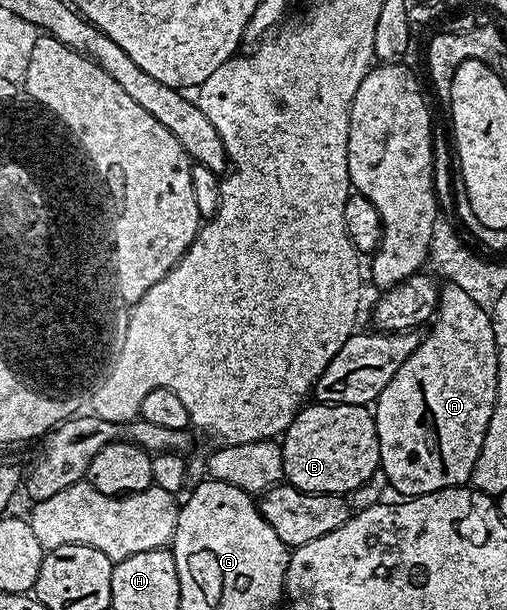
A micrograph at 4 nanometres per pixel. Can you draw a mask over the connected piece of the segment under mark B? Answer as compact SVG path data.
M309 403L300 409L296 419L283 432L282 447L283 479L303 492L351 494L380 466L376 417L363 404Z

